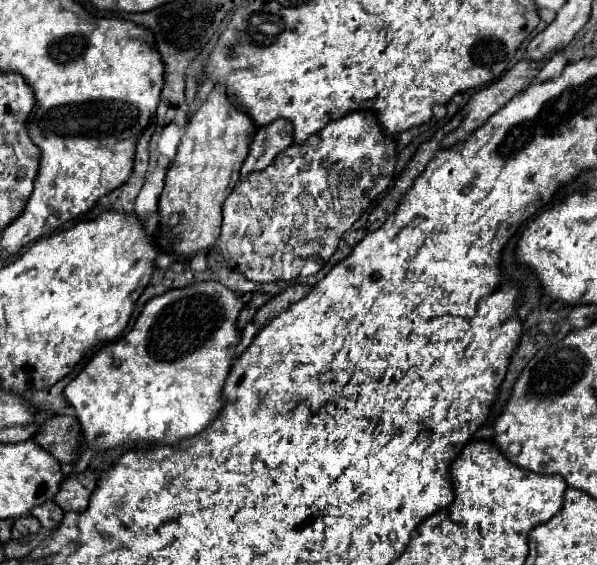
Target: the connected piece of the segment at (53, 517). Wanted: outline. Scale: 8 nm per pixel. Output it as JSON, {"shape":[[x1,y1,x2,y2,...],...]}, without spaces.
{"shape":[[48,501,44,505,38,505,32,509,32,515,42,523,44,529,52,531,56,529,56,525,60,523,60,519,64,517,64,511,54,503,54,501]]}

